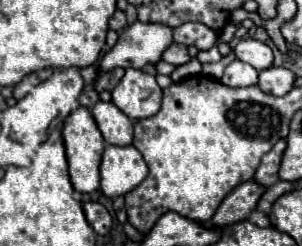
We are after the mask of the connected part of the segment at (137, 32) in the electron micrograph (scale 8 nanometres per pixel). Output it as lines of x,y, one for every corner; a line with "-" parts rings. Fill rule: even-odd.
136,21
120,33
118,43
102,57
98,65
98,73
106,73
114,67
140,69
148,63
158,63
162,51
170,43
172,43
170,27
-
126,37
130,39
130,43
126,43

